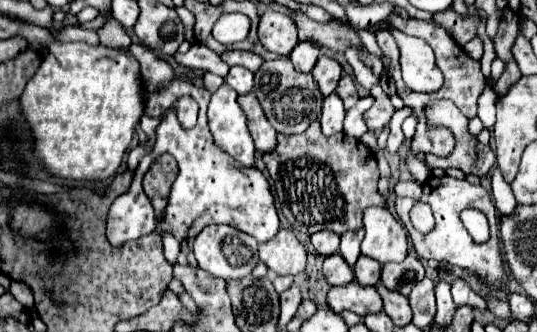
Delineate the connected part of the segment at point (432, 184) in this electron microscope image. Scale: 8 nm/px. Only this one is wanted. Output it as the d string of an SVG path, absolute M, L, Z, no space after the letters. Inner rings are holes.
M430 176L424 182L424 194L420 196L418 202L428 202L434 218L436 218L436 226L434 230L430 230L428 234L418 232L412 222L410 222L410 208L414 206L412 198L398 198L396 200L396 212L400 216L400 220L404 222L404 226L410 232L410 238L414 242L414 248L418 252L420 258L424 260L438 260L438 262L450 262L454 266L460 266L468 272L472 272L474 276L478 276L482 282L486 282L490 288L500 290L506 286L506 278L508 274L504 272L504 262L502 262L502 254L500 254L500 236L498 236L498 218L496 218L496 206L492 202L492 196L488 194L488 190L482 184L470 184L466 180L456 180L450 176L444 178L434 178ZM466 208L476 208L480 212L486 214L486 218L490 220L490 240L484 244L476 244L472 240L472 236L468 234L468 230L462 226L460 222L460 212Z

